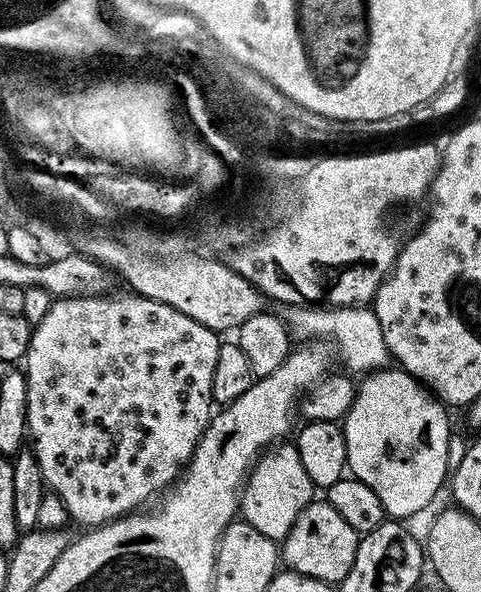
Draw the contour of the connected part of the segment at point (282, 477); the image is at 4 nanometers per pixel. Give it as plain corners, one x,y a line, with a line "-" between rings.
282,442
263,452
250,469
240,497
240,516
247,524
260,530
264,538
281,542
288,530
292,530
292,522
300,518
315,496
314,483
312,478
308,478
308,470
304,470
304,462
300,462
297,447
293,443

